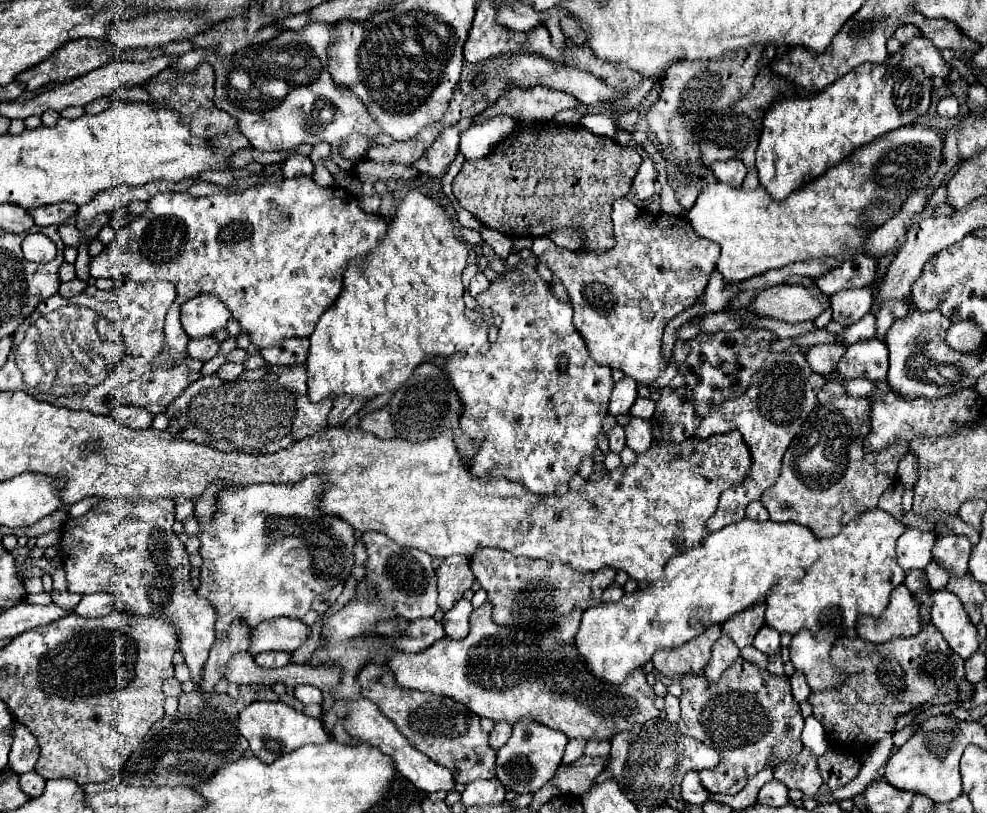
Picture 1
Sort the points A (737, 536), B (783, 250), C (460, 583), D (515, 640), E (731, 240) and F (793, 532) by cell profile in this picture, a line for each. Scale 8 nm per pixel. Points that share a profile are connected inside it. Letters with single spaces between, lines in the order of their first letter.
A F
B E
C
D

